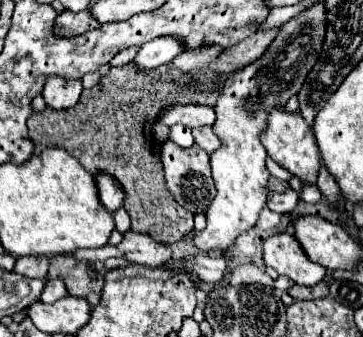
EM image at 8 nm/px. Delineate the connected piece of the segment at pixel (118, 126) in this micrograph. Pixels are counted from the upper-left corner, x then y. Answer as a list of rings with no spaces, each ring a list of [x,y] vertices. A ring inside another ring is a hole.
[[[280,27],[260,29],[258,33],[250,35],[250,39],[244,39],[244,43],[224,49],[222,55],[208,67],[192,73],[182,73],[172,63],[160,65],[154,71],[134,71],[132,63],[124,67],[112,67],[96,87],[82,91],[80,101],[74,107],[66,111],[54,111],[46,107],[44,111],[28,117],[34,153],[42,153],[46,147],[62,147],[74,159],[78,159],[88,173],[110,173],[118,179],[126,193],[124,209],[132,219],[132,231],[150,235],[154,241],[164,245],[176,243],[194,229],[194,215],[174,201],[166,187],[164,167],[160,159],[152,155],[150,129],[158,117],[158,111],[168,105],[214,107],[228,75],[244,69],[248,63],[254,63],[258,55],[264,55],[278,31]],[[130,137],[140,137],[140,141],[130,141]]]

